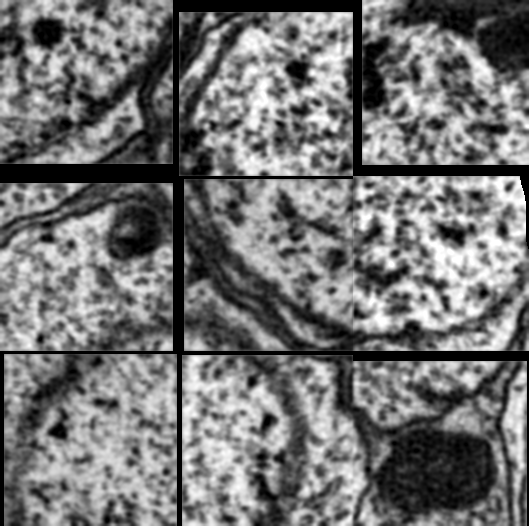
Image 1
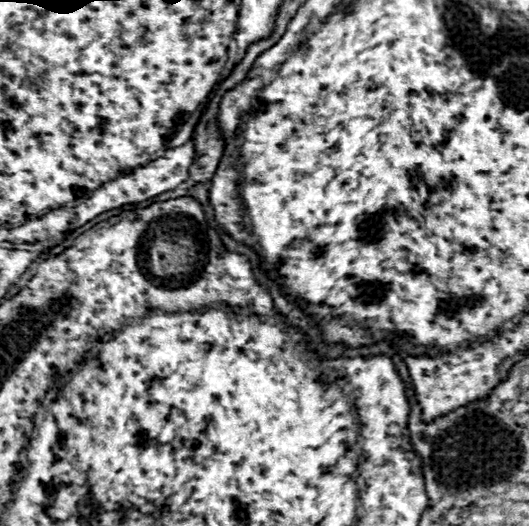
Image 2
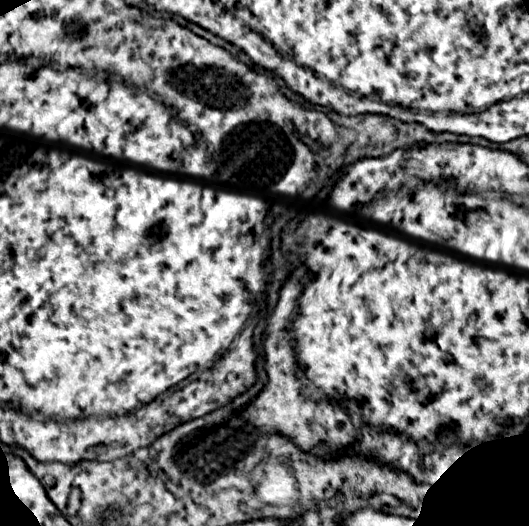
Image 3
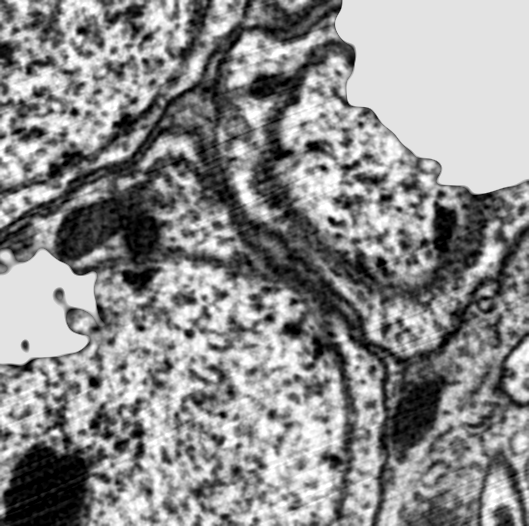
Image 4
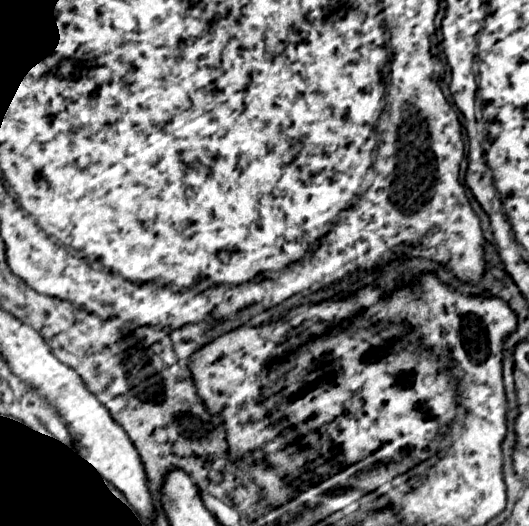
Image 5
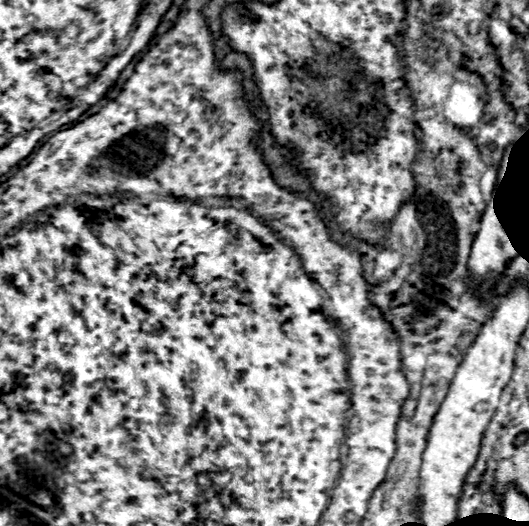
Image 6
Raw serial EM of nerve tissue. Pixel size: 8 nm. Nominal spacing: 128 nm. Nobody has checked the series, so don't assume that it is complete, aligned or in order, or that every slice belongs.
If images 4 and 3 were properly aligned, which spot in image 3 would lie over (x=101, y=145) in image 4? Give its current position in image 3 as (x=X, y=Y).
(x=315, y=66)

